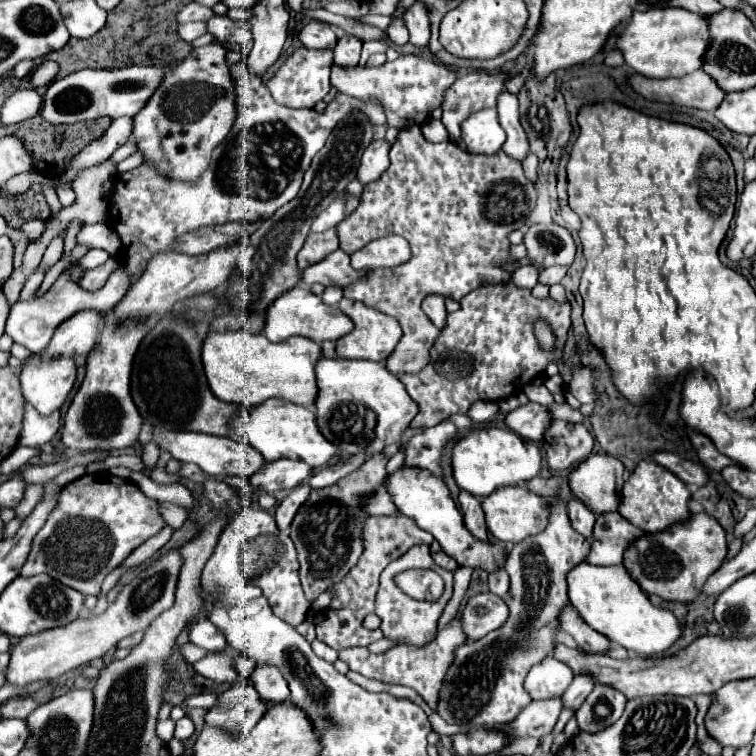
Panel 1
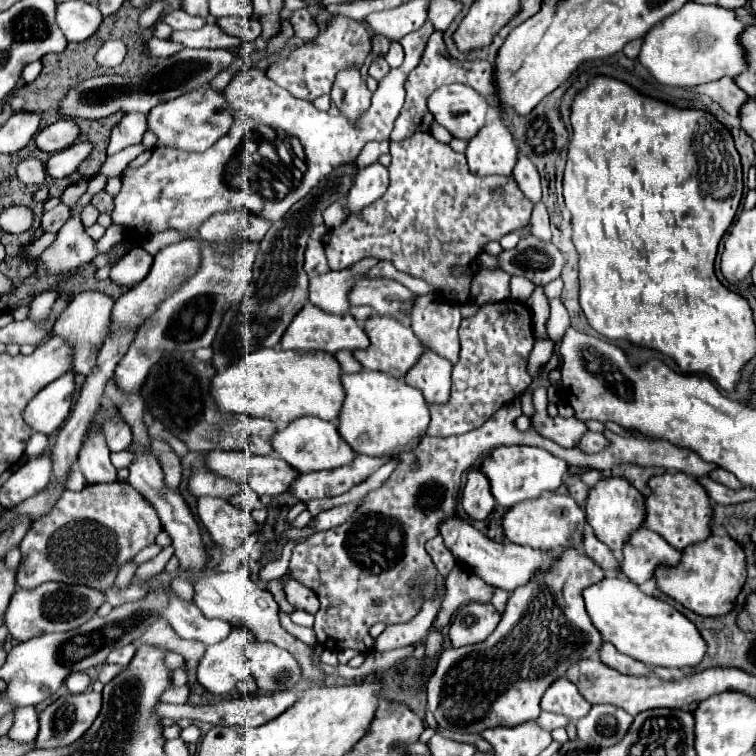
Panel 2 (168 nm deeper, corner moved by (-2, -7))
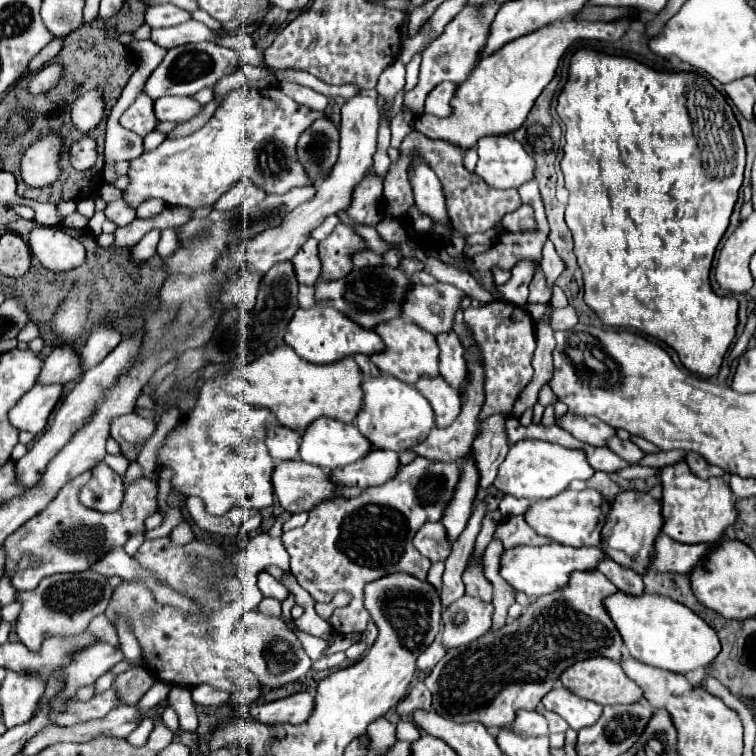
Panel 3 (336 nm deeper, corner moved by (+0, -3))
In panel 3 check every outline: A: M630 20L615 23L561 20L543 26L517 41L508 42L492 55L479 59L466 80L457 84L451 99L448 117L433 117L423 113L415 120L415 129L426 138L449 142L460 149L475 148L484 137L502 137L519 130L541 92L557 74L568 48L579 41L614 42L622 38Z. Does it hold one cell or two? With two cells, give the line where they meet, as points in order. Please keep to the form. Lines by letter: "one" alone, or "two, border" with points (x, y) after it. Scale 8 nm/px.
A: one

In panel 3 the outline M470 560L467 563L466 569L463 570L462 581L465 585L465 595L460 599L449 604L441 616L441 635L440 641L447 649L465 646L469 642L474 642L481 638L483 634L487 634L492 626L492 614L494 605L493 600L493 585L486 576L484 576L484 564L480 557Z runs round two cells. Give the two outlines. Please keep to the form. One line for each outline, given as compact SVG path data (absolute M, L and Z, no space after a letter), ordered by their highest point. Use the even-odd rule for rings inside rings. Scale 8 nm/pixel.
M480 557L470 560L466 569L463 570L462 581L465 585L465 595L475 596L485 602L492 603L493 585L486 576L484 576L484 564Z
M461 596L449 604L441 616L440 641L447 649L465 646L487 634L492 626L494 605L475 598Z

